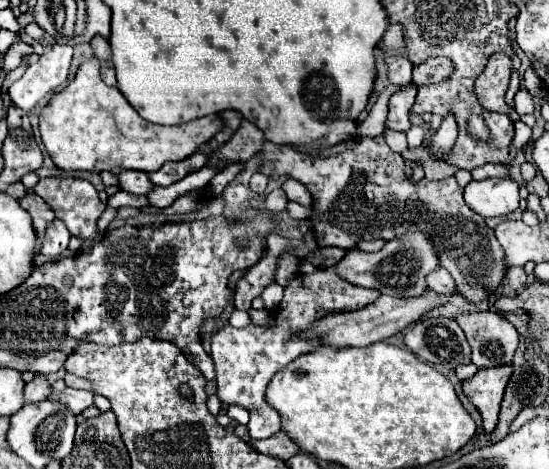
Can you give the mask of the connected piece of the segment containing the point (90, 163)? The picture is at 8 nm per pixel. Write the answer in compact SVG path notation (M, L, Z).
M95 57L87 59L79 67L75 79L61 93L55 93L41 113L41 139L59 169L81 169L95 173L137 169L151 173L167 161L187 159L223 129L223 119L219 115L207 115L175 127L149 123L129 105L117 87L109 87L101 79L99 67L101 63Z

